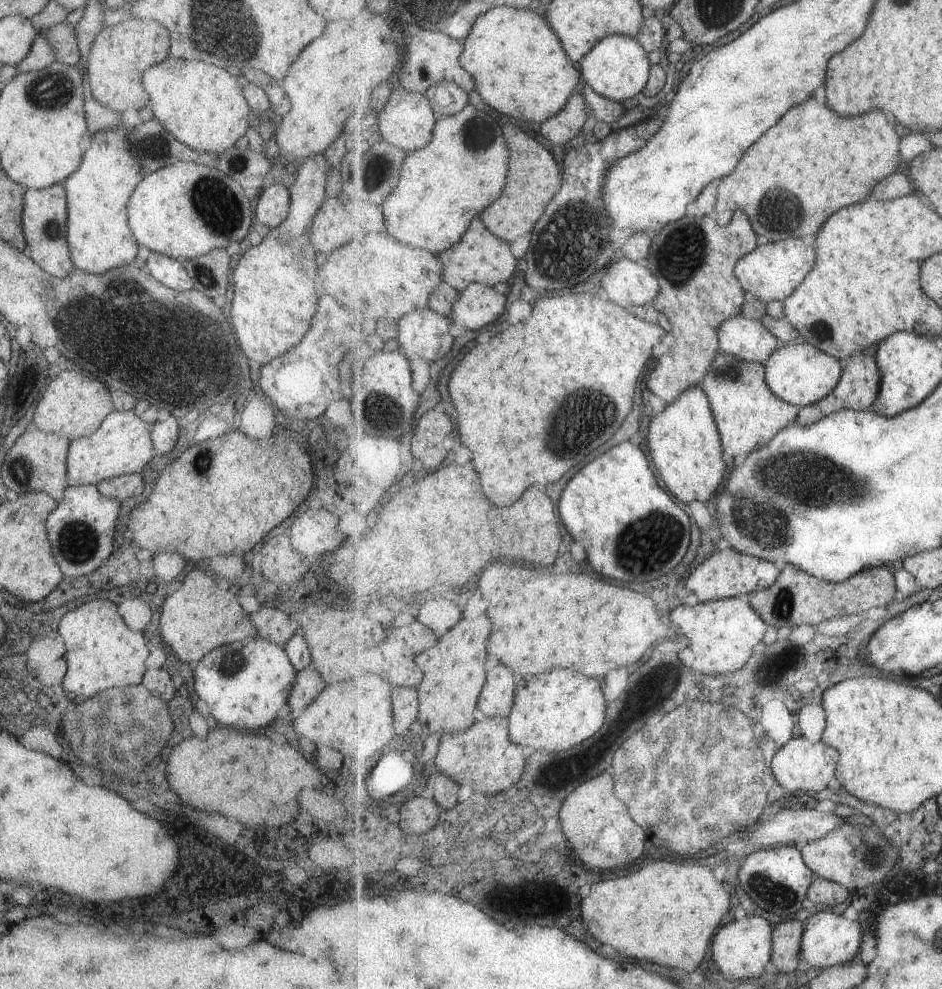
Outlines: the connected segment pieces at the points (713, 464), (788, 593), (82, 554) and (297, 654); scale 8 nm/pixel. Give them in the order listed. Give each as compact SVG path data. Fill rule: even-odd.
M697 385L687 389L657 416L653 416L647 435L650 456L663 484L687 505L693 501L709 502L725 480L724 444L708 397Z
M783 565L783 572L775 585L753 591L746 597L768 626L780 629L799 625L817 626L831 619L885 607L895 600L897 590L896 575L886 565L862 570L840 583L820 579L793 565Z
M95 485L65 487L61 500L47 515L47 540L59 570L64 577L78 577L93 572L113 550L115 523L120 501L104 497Z
M293 635L282 647L267 642L261 637L247 637L207 651L198 660L192 670L194 692L209 707L210 715L219 724L225 724L239 731L259 730L268 725L276 717L276 712L281 705L286 703L296 672L311 666L311 662L308 644L301 635Z

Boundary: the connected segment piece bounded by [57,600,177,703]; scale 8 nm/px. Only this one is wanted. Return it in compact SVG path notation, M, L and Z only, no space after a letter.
M93 600L87 602L71 612L67 612L57 624L58 634L64 642L66 651L64 652L65 674L62 678L61 687L67 692L73 692L75 696L89 698L104 692L111 687L124 687L127 685L143 685L153 696L160 698L164 703L175 696L177 680L175 674L171 674L167 669L146 669L144 662L149 656L146 637L142 631L132 631L119 616L118 605L107 600Z

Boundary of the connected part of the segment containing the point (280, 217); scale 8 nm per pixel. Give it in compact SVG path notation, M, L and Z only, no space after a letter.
M269 182L262 189L255 209L255 220L267 227L280 225L287 216L290 205L288 189L281 184Z

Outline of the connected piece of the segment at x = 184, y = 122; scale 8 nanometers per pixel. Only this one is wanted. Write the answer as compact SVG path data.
M167 57L164 61L160 63L154 64L150 66L148 69L144 70L142 74L142 85L145 89L145 92L148 96L148 104L151 107L153 118L157 119L161 126L173 136L174 139L177 139L179 142L182 142L185 146L192 148L193 150L198 150L199 152L206 153L222 153L224 150L231 148L236 145L237 139L242 136L247 130L248 117L251 113L250 106L247 104L245 97L242 93L242 88L237 83L237 80L233 75L229 76L229 73L222 69L222 67L218 67L214 63L204 63L200 60L194 59L182 59L182 58L169 58Z

